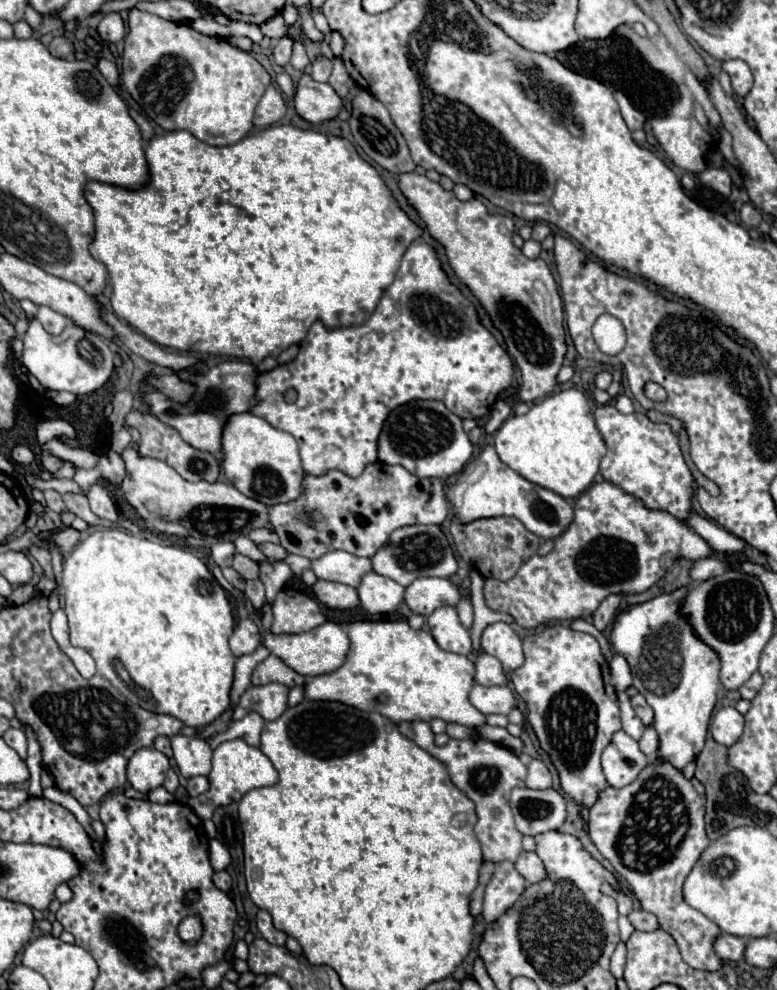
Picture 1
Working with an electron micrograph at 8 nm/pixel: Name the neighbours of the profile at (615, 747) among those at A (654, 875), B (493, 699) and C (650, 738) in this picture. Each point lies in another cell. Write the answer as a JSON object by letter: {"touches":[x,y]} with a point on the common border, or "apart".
{"A":{"touches":[632,781]},"B":"apart","C":{"touches":[642,751]}}

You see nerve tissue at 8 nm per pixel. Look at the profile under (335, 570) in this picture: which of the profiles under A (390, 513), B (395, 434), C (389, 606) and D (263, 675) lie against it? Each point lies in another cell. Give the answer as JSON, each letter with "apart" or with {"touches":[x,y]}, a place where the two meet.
{"A":{"touches":[343,551]},"B":"apart","C":{"touches":[363,576]},"D":"apart"}

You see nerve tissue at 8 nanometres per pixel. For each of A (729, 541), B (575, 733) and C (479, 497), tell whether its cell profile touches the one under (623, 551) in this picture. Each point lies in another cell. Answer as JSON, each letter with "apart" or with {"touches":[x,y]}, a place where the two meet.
{"A":{"touches":[701,537]},"B":{"touches":[553,621]},"C":{"touches":[570,523]}}

